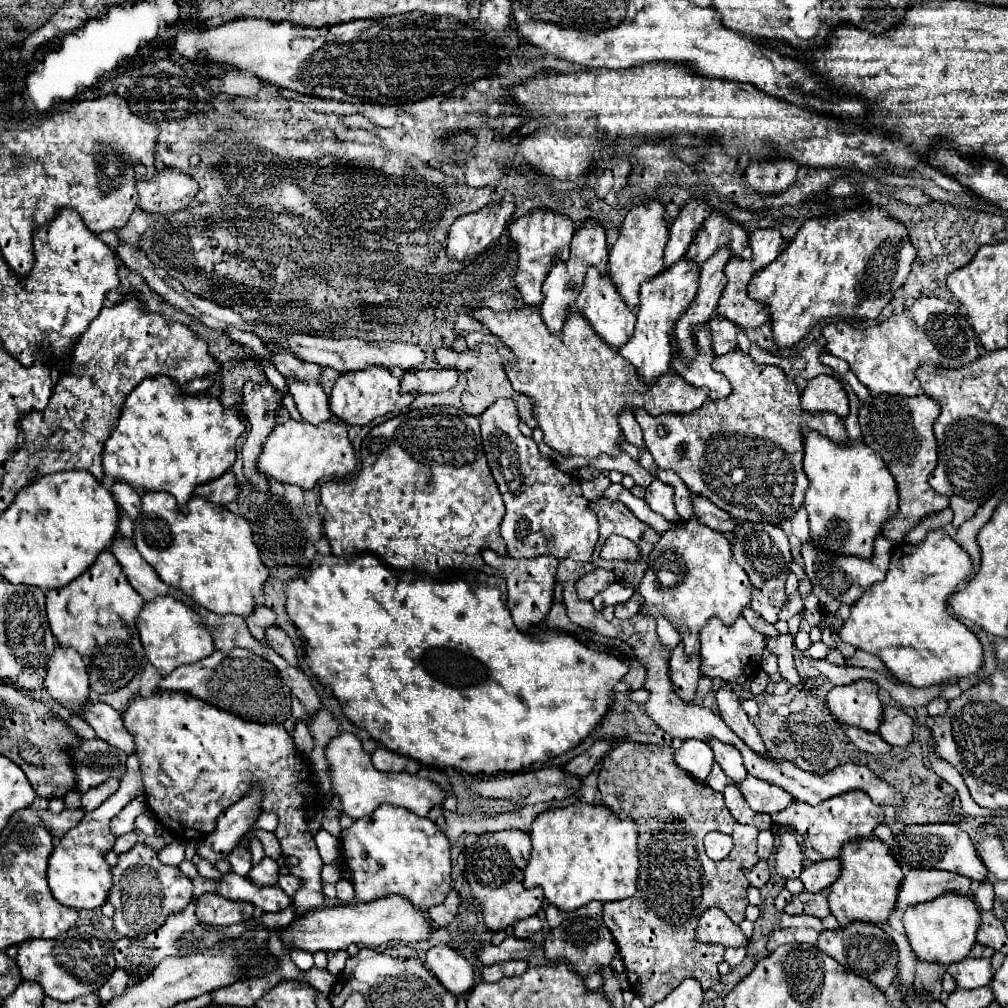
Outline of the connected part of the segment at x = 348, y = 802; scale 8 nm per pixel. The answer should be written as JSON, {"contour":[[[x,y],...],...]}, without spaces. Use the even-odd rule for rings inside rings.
{"contour":[[[339,732],[325,746],[325,760],[329,766],[329,778],[335,796],[341,800],[343,812],[353,820],[371,814],[381,804],[403,806],[417,816],[427,816],[433,806],[441,806],[445,792],[431,780],[413,776],[413,774],[397,774],[397,772],[379,772],[371,764],[371,756],[361,748],[361,742],[351,732]]]}

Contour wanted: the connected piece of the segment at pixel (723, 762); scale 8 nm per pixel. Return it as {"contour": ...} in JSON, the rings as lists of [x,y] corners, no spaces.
{"contour":[[[711,740],[709,746],[715,752],[715,760],[719,762],[719,766],[723,768],[723,772],[727,774],[727,778],[731,782],[739,782],[743,778],[747,778],[747,770],[743,764],[743,758],[739,754],[739,750],[735,746],[729,744],[721,744],[719,740]]]}

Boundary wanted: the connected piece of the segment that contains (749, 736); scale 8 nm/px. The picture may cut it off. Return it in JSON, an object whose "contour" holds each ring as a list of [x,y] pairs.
{"contour":[[[723,686],[717,690],[717,708],[721,718],[725,720],[725,724],[755,752],[765,754],[765,746],[763,740],[757,732],[757,728],[753,726],[753,722],[747,718],[739,696],[735,694],[735,690],[731,686]]]}

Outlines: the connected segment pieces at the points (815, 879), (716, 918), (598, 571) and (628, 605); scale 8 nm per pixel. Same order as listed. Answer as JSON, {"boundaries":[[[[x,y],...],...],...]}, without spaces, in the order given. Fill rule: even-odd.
{"boundaries":[[[[823,860],[813,862],[801,872],[801,882],[805,884],[807,892],[821,892],[823,888],[829,888],[831,882],[835,882],[839,876],[839,860]]],[[[709,908],[699,918],[695,938],[701,942],[709,942],[709,944],[721,944],[725,948],[727,946],[739,948],[739,946],[745,946],[745,942],[747,942],[741,928],[737,924],[733,924],[731,918],[719,908]]],[[[595,568],[593,572],[589,572],[577,580],[577,584],[575,584],[577,596],[581,600],[591,601],[599,592],[615,581],[616,576],[613,572],[603,570],[603,568]]],[[[635,592],[627,602],[615,606],[615,616],[617,616],[617,618],[631,618],[631,616],[635,616],[635,614],[639,612],[641,600],[643,600],[643,596],[639,596],[639,594]]]]}

